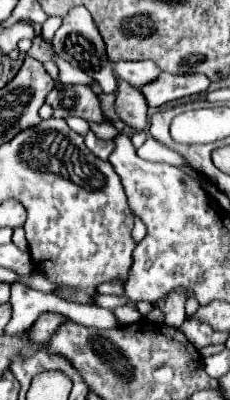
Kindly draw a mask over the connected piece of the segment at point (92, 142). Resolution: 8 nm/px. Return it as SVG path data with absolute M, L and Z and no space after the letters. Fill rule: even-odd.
M92 131L86 135L86 145L92 149L92 153L102 161L107 161L110 156L110 151L114 149L112 141L102 141L98 139Z

